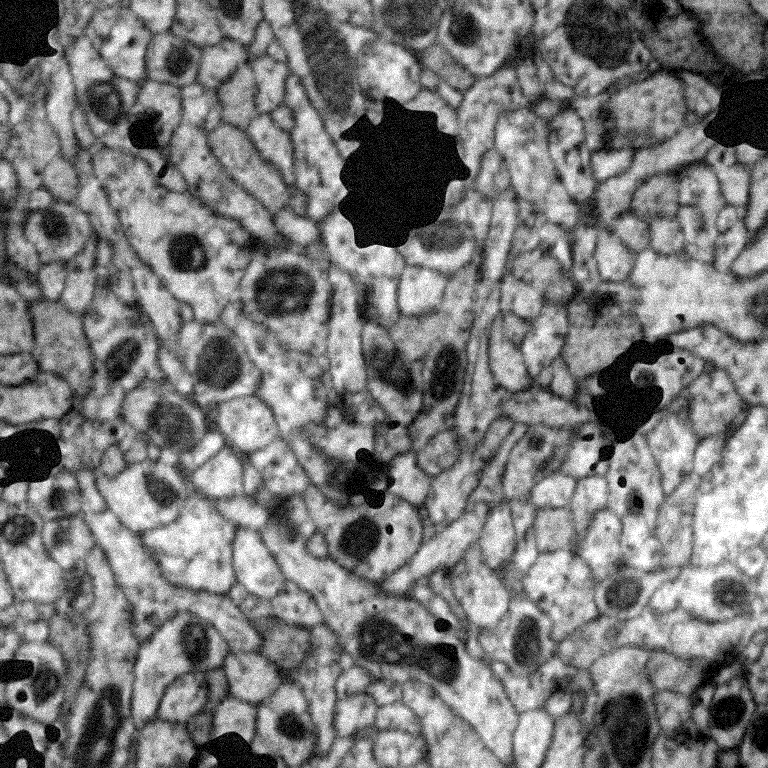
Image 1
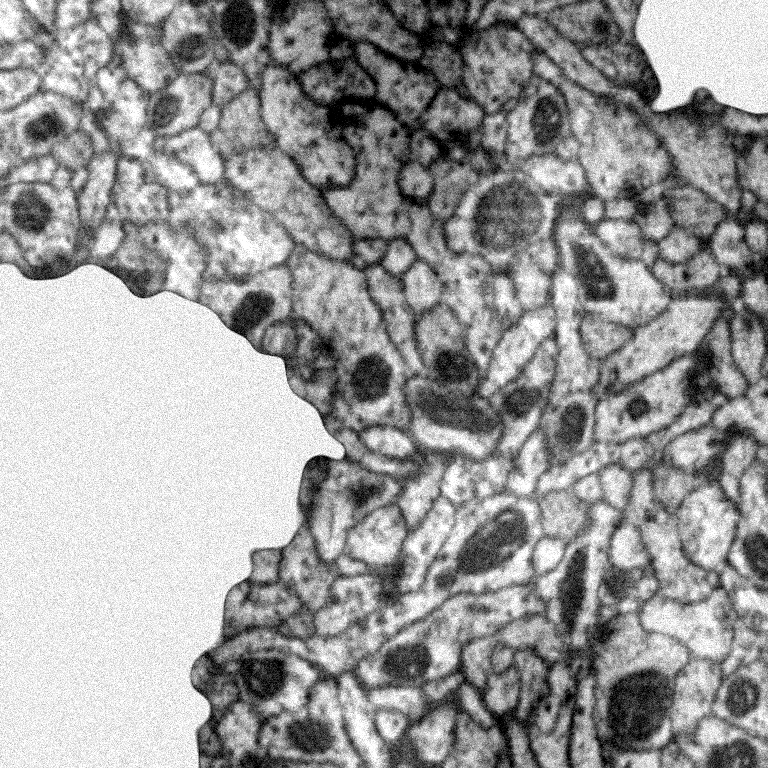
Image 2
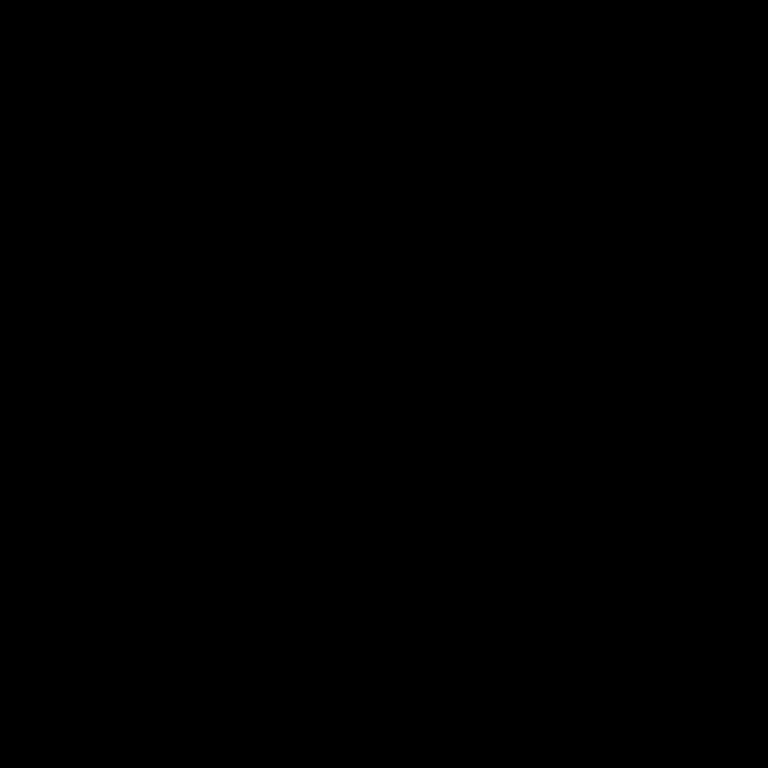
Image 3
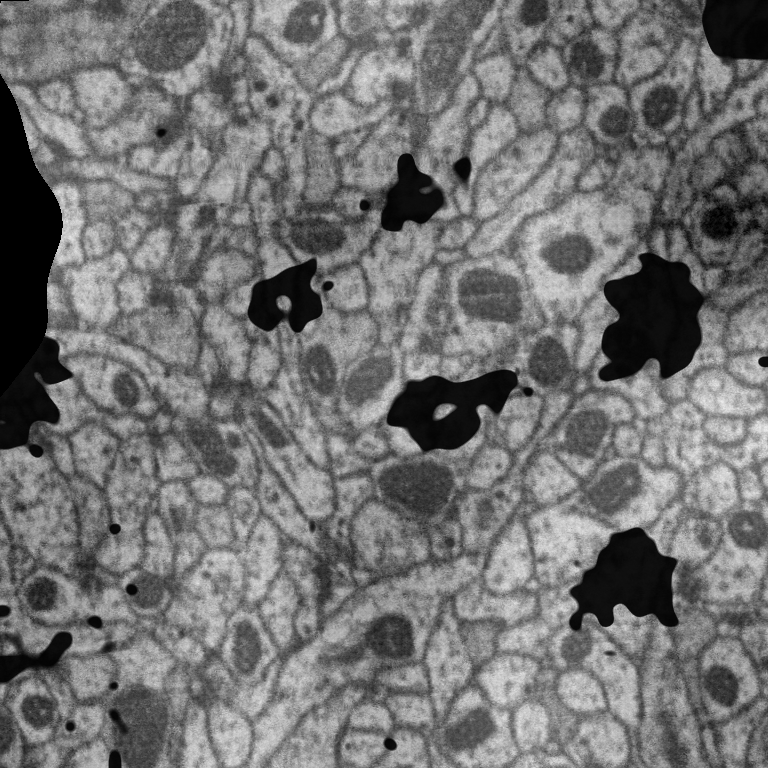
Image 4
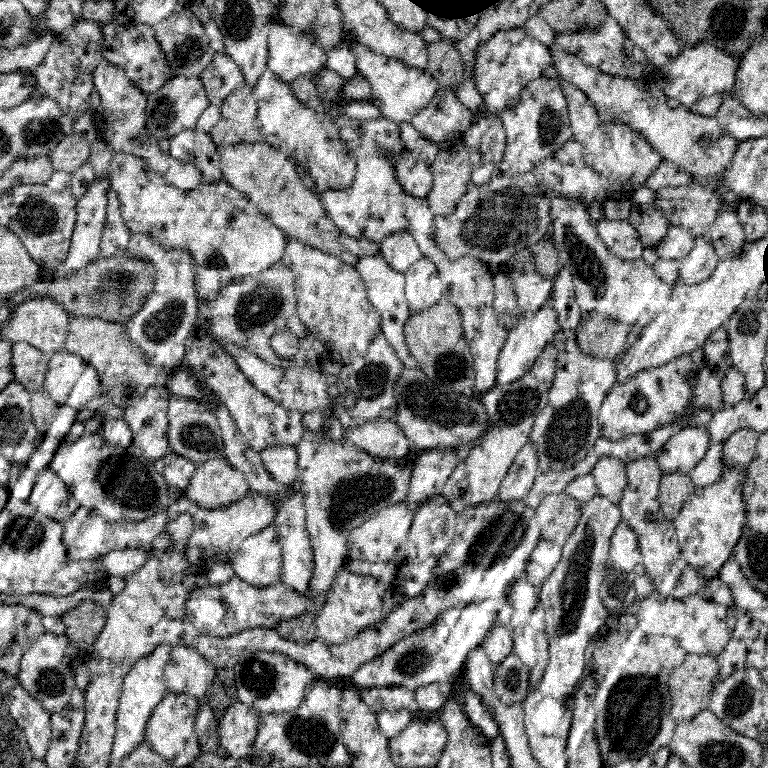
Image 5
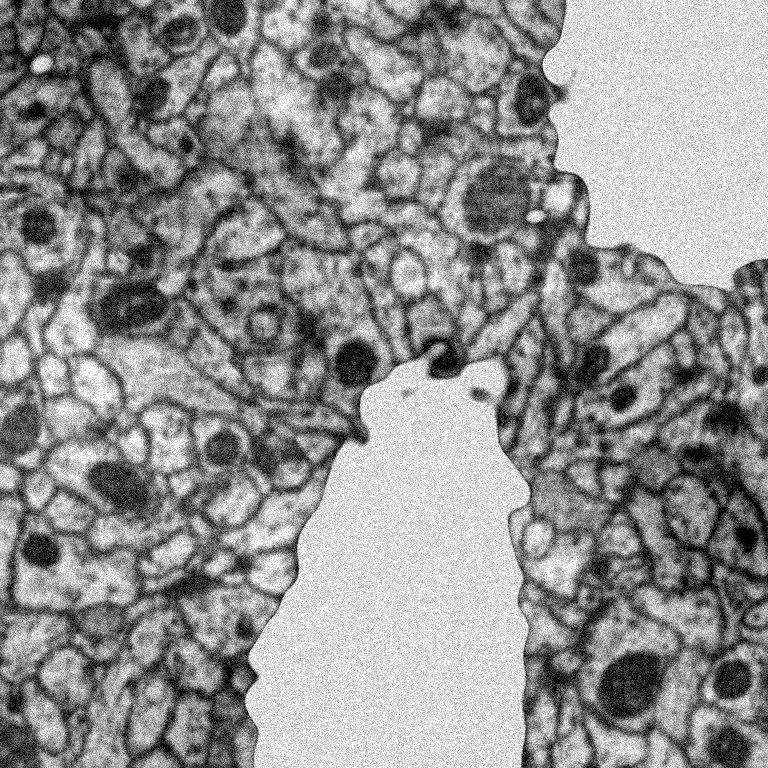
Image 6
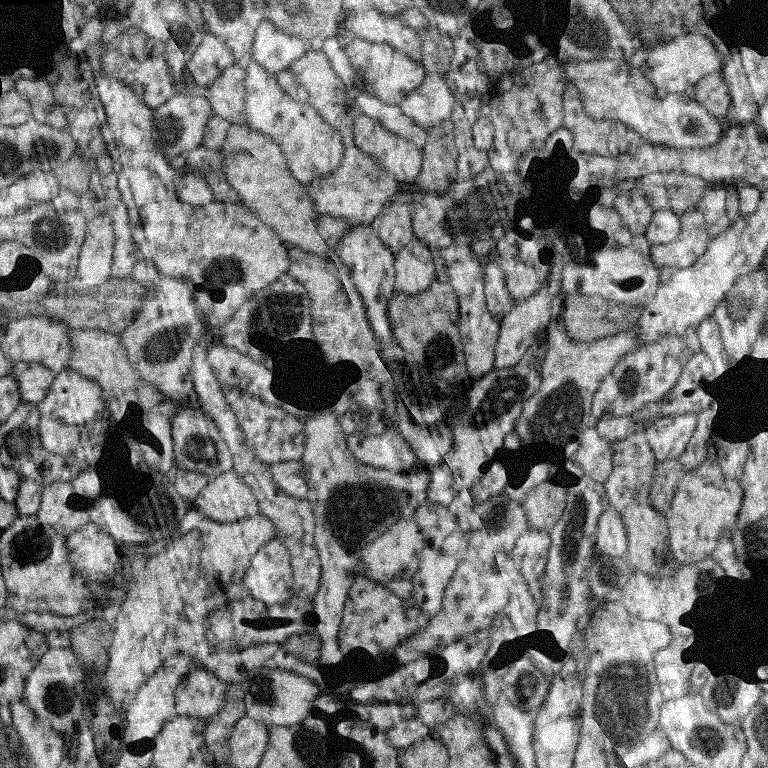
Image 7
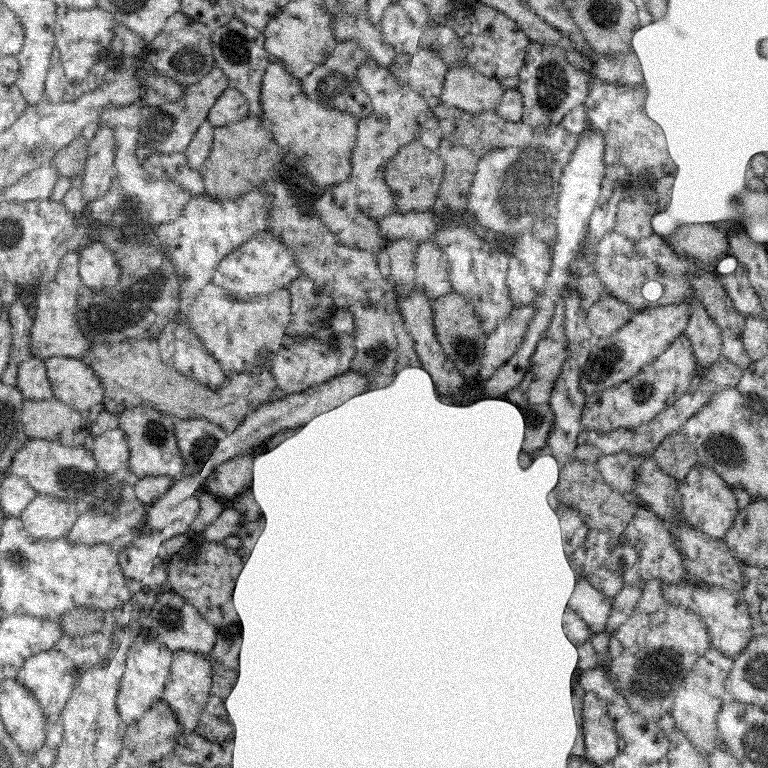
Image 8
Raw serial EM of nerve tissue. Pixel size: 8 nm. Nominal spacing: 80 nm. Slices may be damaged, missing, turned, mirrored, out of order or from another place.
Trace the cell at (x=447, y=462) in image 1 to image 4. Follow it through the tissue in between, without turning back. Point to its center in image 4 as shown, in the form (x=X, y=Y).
(x=421, y=488)

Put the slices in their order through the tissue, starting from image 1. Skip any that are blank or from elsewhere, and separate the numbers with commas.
1, 4, 7, 5, 2, 6, 8

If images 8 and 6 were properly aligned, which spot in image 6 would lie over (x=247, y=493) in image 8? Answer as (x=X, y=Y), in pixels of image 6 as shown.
(x=250, y=525)

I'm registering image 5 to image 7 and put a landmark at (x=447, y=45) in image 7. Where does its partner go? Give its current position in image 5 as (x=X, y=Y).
(x=457, y=60)

